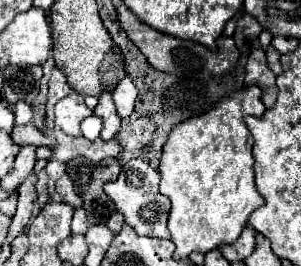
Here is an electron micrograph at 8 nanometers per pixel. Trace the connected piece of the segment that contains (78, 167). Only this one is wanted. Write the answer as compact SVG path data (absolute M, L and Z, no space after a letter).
M76 157L66 165L66 173L72 177L74 189L84 201L88 221L92 225L106 223L110 213L114 213L114 203L102 187L120 175L120 163L116 159L108 159L108 163L92 163L86 157Z

